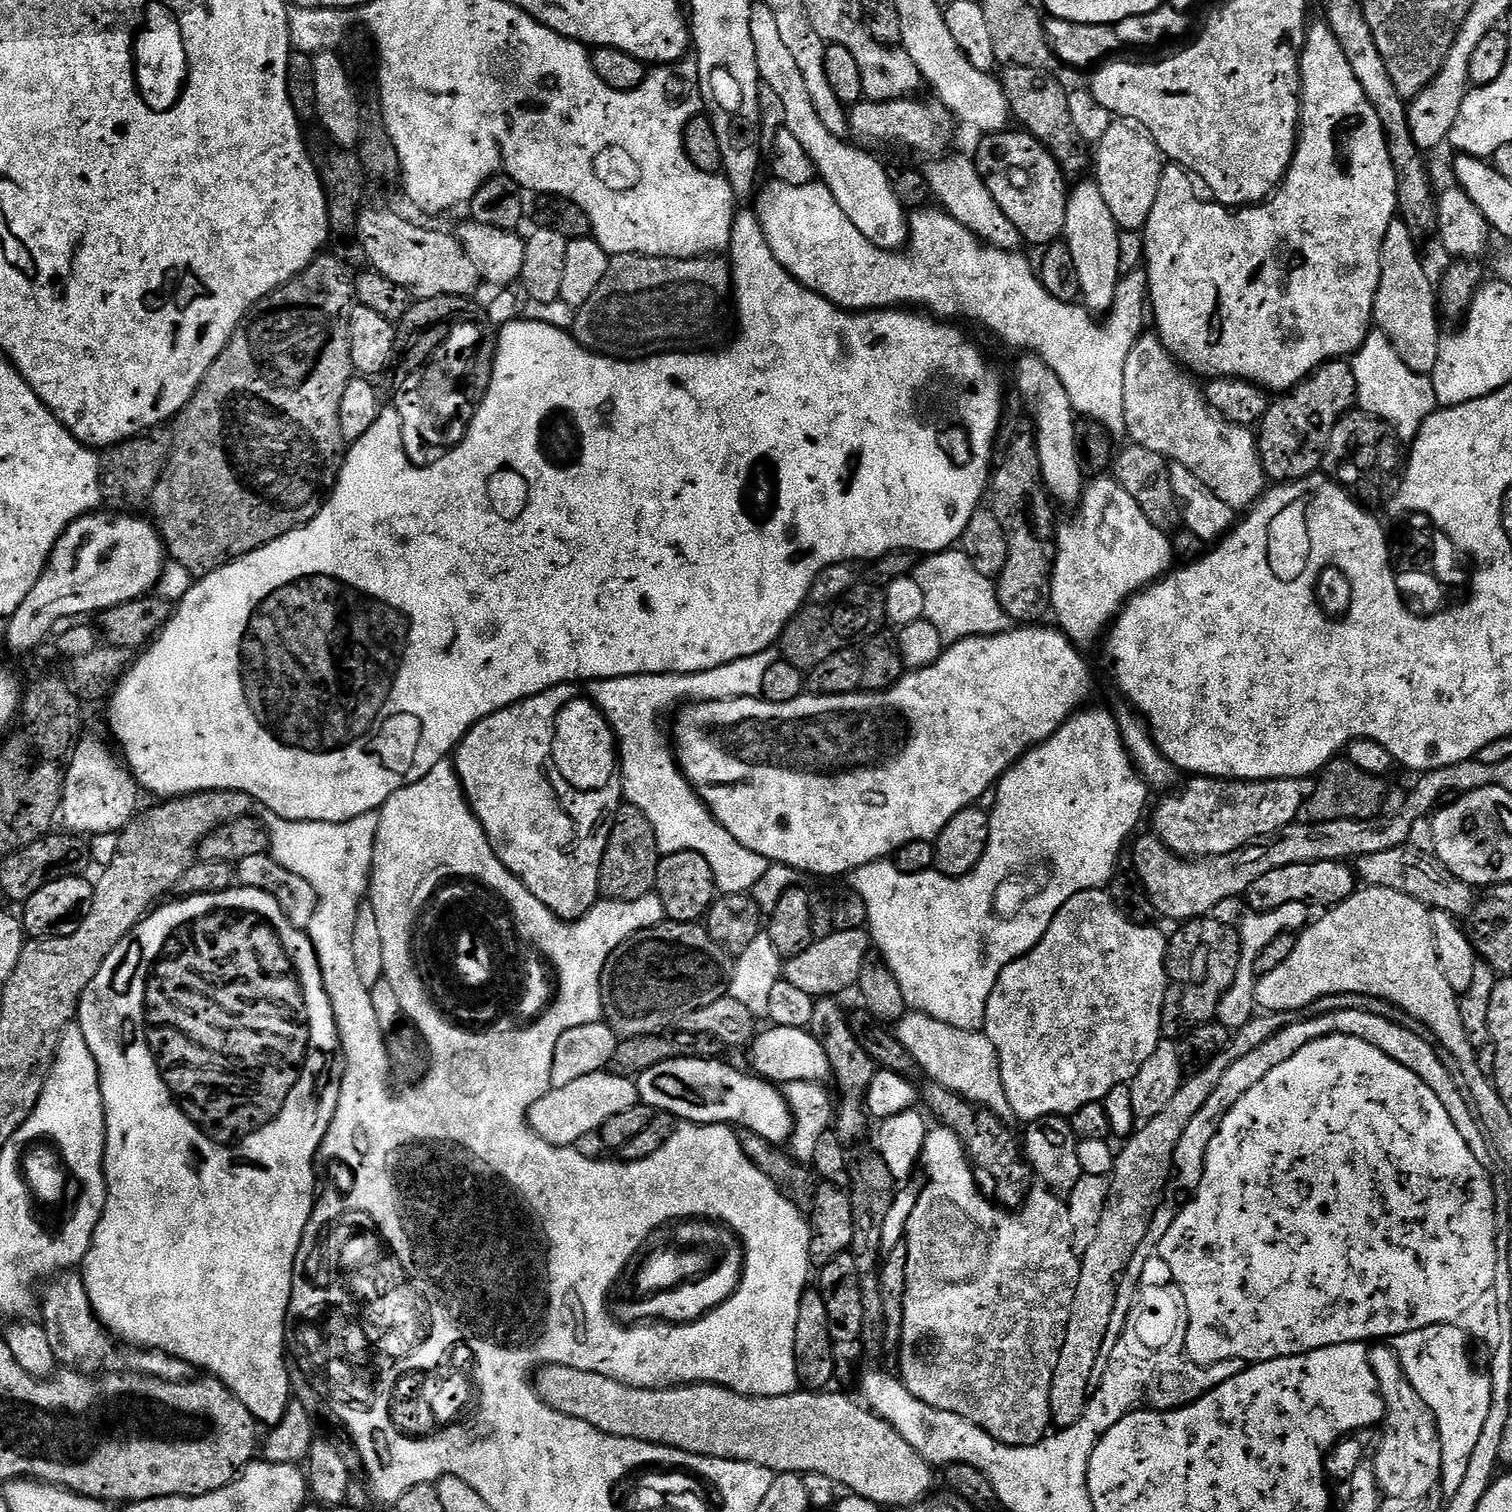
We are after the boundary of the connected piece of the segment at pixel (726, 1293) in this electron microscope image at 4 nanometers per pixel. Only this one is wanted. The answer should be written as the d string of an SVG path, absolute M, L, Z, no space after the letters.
M696 1246L691 1251L697 1256L697 1259L701 1260L700 1268L687 1276L680 1276L680 1279L661 1288L644 1288L644 1271L637 1267L632 1276L632 1285L621 1283L619 1285L620 1293L618 1293L618 1288L615 1295L611 1297L610 1308L615 1319L628 1326L635 1326L641 1322L689 1324L691 1320L700 1319L722 1302L729 1300L736 1290L736 1285L740 1283L741 1249L739 1247L724 1249Z

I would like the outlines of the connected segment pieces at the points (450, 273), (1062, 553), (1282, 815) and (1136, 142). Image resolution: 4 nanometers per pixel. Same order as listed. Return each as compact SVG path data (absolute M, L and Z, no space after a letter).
M365 207L356 218L355 239L360 239L360 248L369 260L371 267L381 275L404 286L416 300L438 298L439 296L471 297L472 291L482 284L482 277L474 258L466 254L466 250L455 235L447 236L444 232L431 232L428 228L419 228L408 220L403 220L396 212L388 208Z
M1096 478L1085 487L1075 509L1073 520L1057 527L1054 532L1056 559L1052 565L1052 607L1055 623L1061 632L1077 646L1092 644L1105 635L1106 629L1120 615L1120 609L1137 592L1156 583L1161 576L1167 576L1174 564L1172 542L1169 533L1154 526L1146 514L1126 494L1126 490L1115 478Z
M1193 775L1181 792L1173 791L1156 808L1155 835L1171 852L1181 858L1230 854L1265 836L1273 836L1288 824L1297 823L1304 804L1314 794L1316 780L1307 776L1277 780L1221 780L1218 776Z
M1113 122L1110 130L1102 134L1102 138L1094 148L1094 179L1102 190L1102 198L1106 198L1106 206L1110 206L1110 214L1114 214L1114 222L1125 233L1143 229L1150 218L1150 210L1154 210L1154 202L1158 198L1158 186L1162 182L1162 174L1166 167L1166 157L1160 147L1143 128L1132 122Z

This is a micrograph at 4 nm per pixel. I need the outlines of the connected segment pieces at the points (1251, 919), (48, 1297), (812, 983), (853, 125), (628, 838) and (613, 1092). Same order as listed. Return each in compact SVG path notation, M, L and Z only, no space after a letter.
M1286 902L1286 906L1278 906L1278 910L1266 910L1265 912L1245 911L1245 916L1241 918L1240 924L1238 923L1240 933L1238 974L1222 999L1220 999L1220 1005L1216 1011L1216 1020L1219 1024L1226 1026L1229 1030L1235 1030L1246 1026L1246 1022L1252 1020L1254 1013L1257 1011L1252 963L1256 961L1258 954L1262 954L1262 949L1265 946L1270 946L1270 942L1274 942L1274 938L1278 938L1287 932L1296 934L1307 928L1310 923L1308 912L1310 912L1309 905L1302 902Z
M64 1270L53 1276L56 1277L38 1296L38 1316L40 1312L39 1319L46 1330L46 1338L50 1338L50 1346L61 1365L71 1366L85 1374L99 1373L104 1360L116 1360L120 1356L114 1338L92 1310L83 1275L76 1270Z
M834 930L826 938L813 939L812 945L802 950L802 954L787 961L786 979L794 986L798 986L798 990L803 990L805 994L810 994L813 998L836 998L841 995L839 992L857 987L862 966L869 956L870 940L863 931L837 932Z
M905 98L903 100L889 100L887 104L874 104L871 102L861 102L851 105L848 112L848 127L851 135L857 136L860 140L865 140L868 144L905 144L912 152L917 152L920 156L936 158L949 151L948 143L952 140L952 124L954 117L943 104L931 102L923 104L920 98Z
M625 803L616 811L616 821L606 842L606 854L600 867L600 890L610 900L636 900L649 895L656 887L656 871L661 852L656 844L654 827L646 814Z
M610 1070L586 1074L578 1082L569 1082L561 1088L551 1088L528 1109L528 1127L538 1133L548 1144L576 1146L583 1136L595 1133L614 1114L630 1110L638 1103L636 1080L627 1076L615 1076Z

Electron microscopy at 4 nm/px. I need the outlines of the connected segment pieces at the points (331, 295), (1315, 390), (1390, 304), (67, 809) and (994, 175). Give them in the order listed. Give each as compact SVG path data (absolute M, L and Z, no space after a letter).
M321 254L308 264L290 282L262 298L244 315L244 321L234 330L228 345L218 354L210 370L202 378L196 393L190 398L180 415L175 417L174 443L168 464L152 491L150 509L154 527L164 541L167 555L176 564L181 564L192 578L208 576L233 560L241 560L246 554L282 538L288 532L309 524L324 505L325 493L320 493L320 484L327 485L335 481L344 465L346 441L342 438L342 426L338 422L338 406L342 406L342 394L354 378L352 359L350 358L350 310L354 306L354 280L348 277L344 264L336 256Z
M1344 358L1321 364L1296 387L1277 395L1258 425L1258 451L1265 477L1272 482L1291 482L1317 475L1334 426L1356 407L1354 370Z
M1393 219L1390 230L1386 230L1384 249L1380 252L1382 278L1378 282L1372 315L1375 327L1393 344L1402 362L1418 375L1427 376L1434 370L1434 362L1438 362L1442 331L1436 321L1438 292L1416 253L1416 244L1417 237L1412 235L1404 221Z
M87 736L77 743L70 766L64 772L64 797L60 799L58 816L69 833L81 838L116 834L137 815L142 789L107 739Z
M1005 130L985 135L974 151L978 174L986 182L994 202L1018 226L1021 237L1032 244L1055 244L1064 235L1070 195L1064 172L1048 149L1023 130Z

